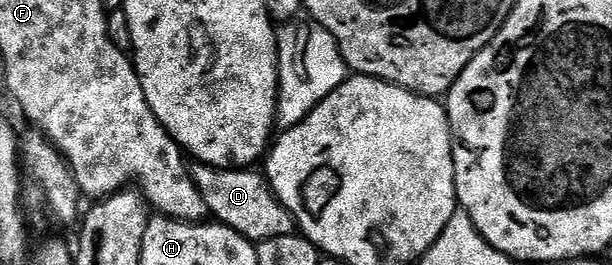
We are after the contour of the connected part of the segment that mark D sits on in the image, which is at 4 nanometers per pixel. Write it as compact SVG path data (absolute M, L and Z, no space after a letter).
M198 163L192 164L189 169L191 181L205 201L208 214L218 224L229 227L237 231L237 235L256 243L265 239L281 239L295 233L297 226L293 215L275 198L266 176L262 172L254 173L255 171L251 167L218 169Z

